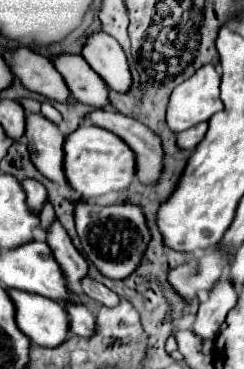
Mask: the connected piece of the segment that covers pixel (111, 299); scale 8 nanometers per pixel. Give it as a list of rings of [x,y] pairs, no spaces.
[[[90,276],[82,280],[82,290],[84,290],[92,300],[100,302],[100,304],[106,306],[106,308],[114,308],[114,306],[120,302],[120,298],[118,298],[116,292],[112,292],[112,290],[106,288],[104,284],[92,280]]]

